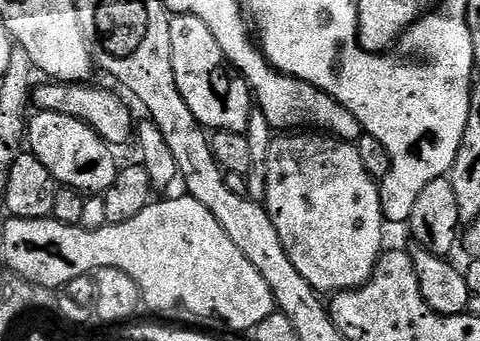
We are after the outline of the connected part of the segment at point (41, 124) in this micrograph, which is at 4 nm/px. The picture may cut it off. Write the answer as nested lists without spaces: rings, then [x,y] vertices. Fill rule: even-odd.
[[[36,112],[30,118],[26,144],[45,167],[55,177],[60,186],[77,189],[84,195],[102,195],[109,187],[113,187],[113,179],[117,179],[121,168],[115,162],[116,150],[102,141],[85,123],[60,113]]]

